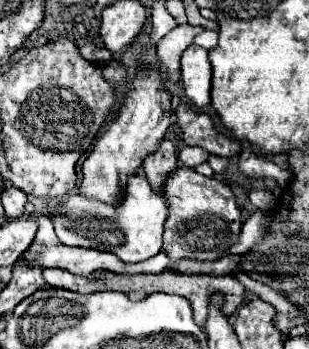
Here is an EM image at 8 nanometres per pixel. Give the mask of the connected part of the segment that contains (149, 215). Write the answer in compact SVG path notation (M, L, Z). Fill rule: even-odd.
M136 174L126 184L126 196L122 198L122 204L94 204L94 200L82 200L82 196L72 194L60 200L50 218L54 222L56 236L68 246L106 250L124 262L142 262L162 250L162 232L168 218L168 206L150 188L148 180Z

